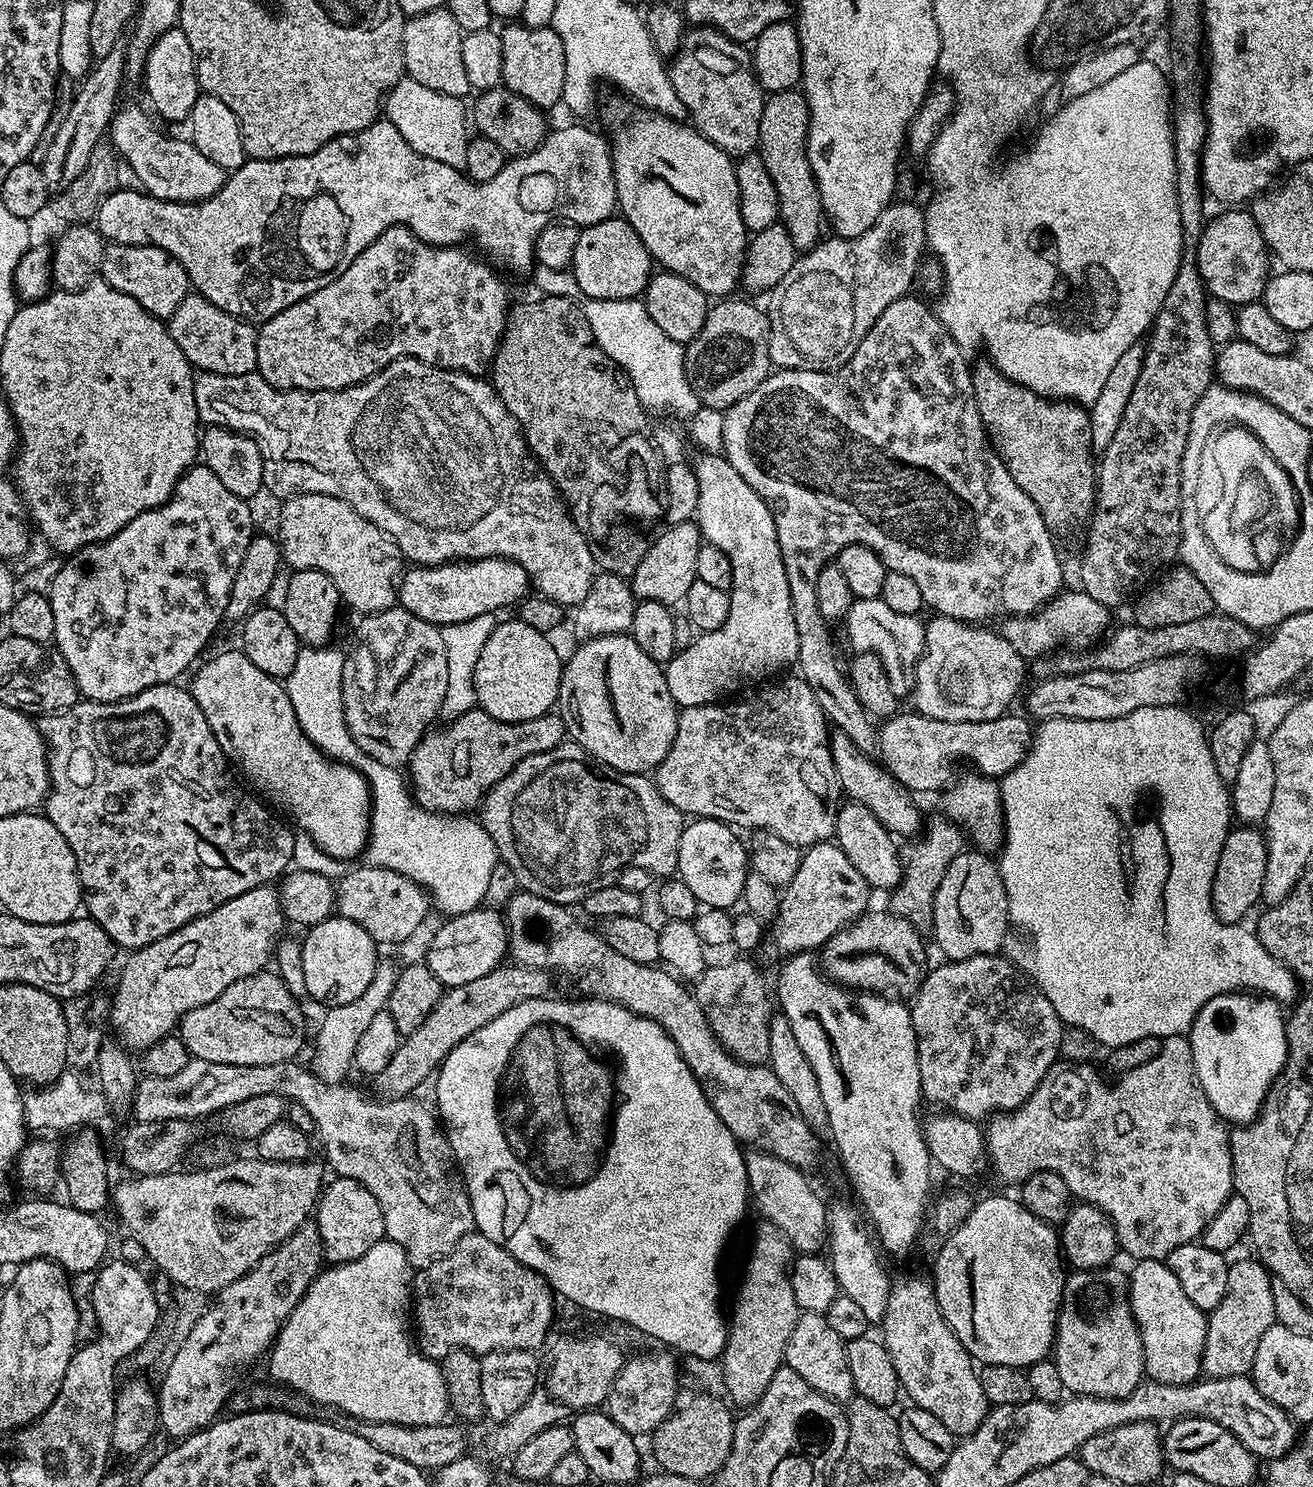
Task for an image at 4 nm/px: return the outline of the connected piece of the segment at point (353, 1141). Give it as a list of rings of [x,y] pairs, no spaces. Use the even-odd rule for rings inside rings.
[[[192,1058],[178,1074],[170,1074],[166,1078],[149,1076],[141,1079],[131,1097],[130,1112],[136,1115],[133,1117],[141,1124],[151,1120],[199,1121],[200,1116],[215,1117],[222,1109],[246,1102],[246,1098],[258,1098],[258,1094],[283,1096],[285,1101],[301,1104],[310,1118],[316,1120],[316,1132],[324,1143],[324,1156],[328,1159],[327,1167],[332,1167],[336,1176],[356,1180],[366,1186],[370,1194],[374,1194],[382,1210],[385,1237],[406,1250],[406,1258],[413,1269],[424,1268],[450,1254],[450,1250],[454,1250],[454,1242],[475,1229],[476,1219],[468,1190],[464,1186],[464,1177],[460,1174],[447,1135],[433,1109],[419,1104],[416,1098],[371,1100],[366,1093],[347,1088],[347,1083],[319,1080],[315,1072],[296,1063],[300,1062],[290,1059],[266,1066],[234,1066],[230,1062],[206,1062]]]

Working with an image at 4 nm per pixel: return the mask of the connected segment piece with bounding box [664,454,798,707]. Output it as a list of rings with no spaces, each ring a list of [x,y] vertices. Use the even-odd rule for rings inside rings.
[[[700,454],[700,457],[694,460],[694,467],[702,497],[702,514],[695,517],[694,523],[700,528],[700,535],[707,543],[718,546],[718,550],[723,550],[726,558],[730,558],[732,590],[728,594],[730,614],[726,614],[726,622],[722,622],[718,630],[699,633],[695,637],[696,644],[690,645],[689,648],[681,647],[676,655],[667,661],[664,668],[666,686],[670,686],[671,697],[679,707],[717,703],[725,699],[724,696],[740,692],[751,684],[759,685],[783,673],[787,664],[795,665],[798,654],[798,629],[794,627],[794,614],[790,606],[790,582],[786,582],[786,566],[782,562],[778,530],[768,501],[763,500],[748,485],[746,478],[742,478],[742,474],[738,474],[738,470],[730,466],[723,454]]]

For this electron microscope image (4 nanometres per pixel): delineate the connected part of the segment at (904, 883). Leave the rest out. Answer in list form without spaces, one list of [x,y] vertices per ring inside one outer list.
[[[937,814],[929,824],[927,821],[923,825],[922,835],[916,842],[909,852],[903,853],[904,876],[898,886],[891,889],[890,911],[913,924],[915,928],[928,930],[931,929],[934,918],[934,894],[938,894],[938,886],[942,886],[942,877],[946,875],[946,870],[950,870],[950,862],[954,862],[954,858],[965,851],[966,837],[955,822],[943,814]]]

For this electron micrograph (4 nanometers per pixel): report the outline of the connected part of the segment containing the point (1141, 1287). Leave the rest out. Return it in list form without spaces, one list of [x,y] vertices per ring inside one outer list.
[[[1137,1260],[1134,1267],[1136,1269],[1130,1272],[1128,1276],[1128,1299],[1132,1305],[1132,1317],[1136,1319],[1136,1326],[1140,1330],[1142,1338],[1142,1346],[1144,1347],[1144,1370],[1148,1380],[1157,1380],[1160,1384],[1190,1384],[1193,1383],[1201,1375],[1202,1354],[1204,1353],[1204,1343],[1206,1342],[1206,1330],[1208,1329],[1208,1317],[1202,1310],[1198,1310],[1198,1306],[1194,1306],[1194,1302],[1190,1302],[1190,1298],[1182,1290],[1182,1286],[1178,1283],[1178,1278],[1174,1278],[1174,1270],[1170,1270],[1170,1266],[1163,1260]]]

